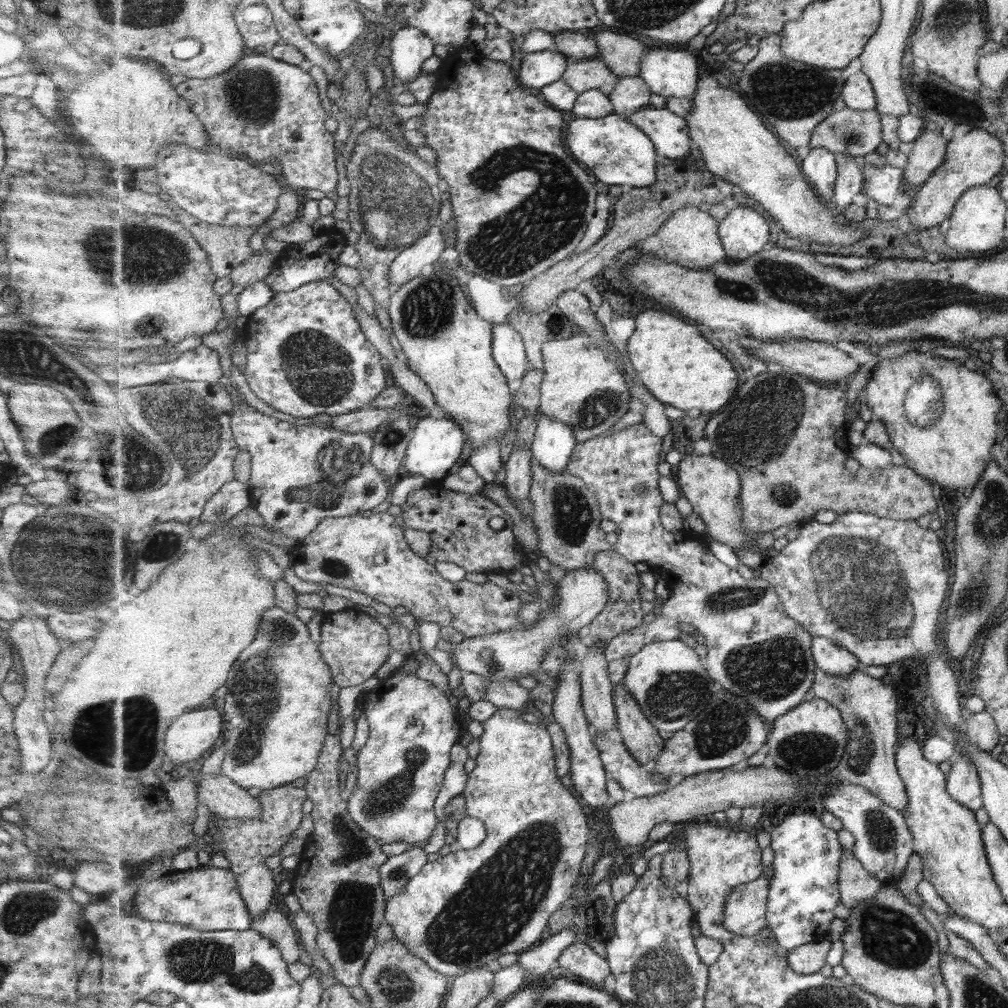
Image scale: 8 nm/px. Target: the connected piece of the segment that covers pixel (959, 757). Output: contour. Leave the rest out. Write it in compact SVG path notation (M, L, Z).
M958 751L952 759L953 768L948 774L947 790L950 795L971 810L984 808L981 777L971 757L965 751Z

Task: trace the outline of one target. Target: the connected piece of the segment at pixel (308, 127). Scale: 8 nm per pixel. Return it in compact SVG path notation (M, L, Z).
M247 53L231 70L207 80L188 78L176 89L199 115L211 142L215 142L213 148L273 170L295 191L291 194L284 189L278 209L268 220L271 229L287 226L299 216L303 199L297 192L313 189L337 193L335 138L325 126L327 110L321 104L311 70L272 58L268 53Z

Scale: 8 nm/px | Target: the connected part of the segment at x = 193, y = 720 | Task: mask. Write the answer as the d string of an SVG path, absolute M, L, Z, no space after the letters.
M204 706L205 710L181 714L166 732L167 756L172 766L195 766L224 734L222 712L217 706Z

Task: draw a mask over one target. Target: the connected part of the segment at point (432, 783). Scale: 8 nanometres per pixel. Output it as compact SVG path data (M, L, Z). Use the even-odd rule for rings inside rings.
M400 672L382 681L381 688L371 694L367 704L369 736L357 754L357 783L347 798L347 809L351 818L382 844L407 842L413 845L423 840L427 842L439 821L435 814L436 800L452 763L452 750L464 733L462 719L457 709L451 706L448 696L428 680Z

